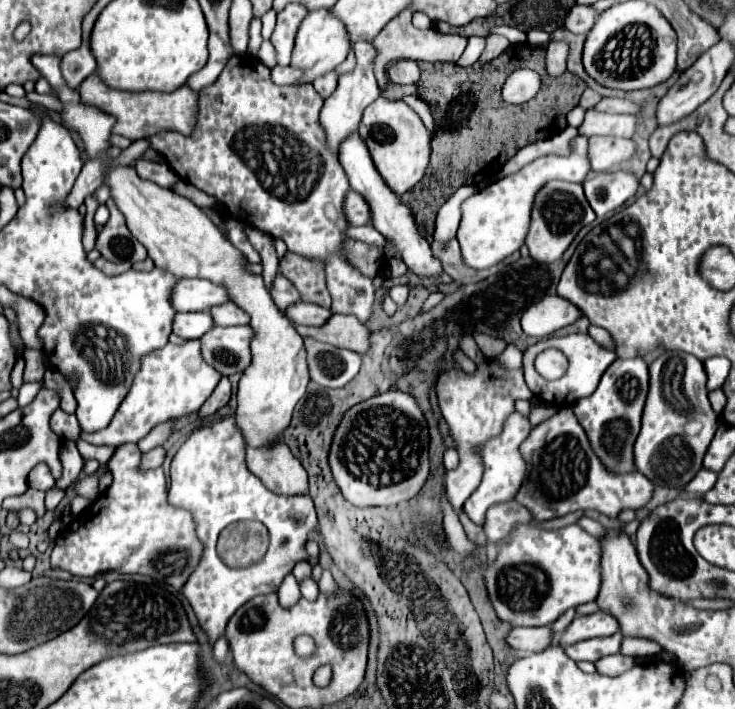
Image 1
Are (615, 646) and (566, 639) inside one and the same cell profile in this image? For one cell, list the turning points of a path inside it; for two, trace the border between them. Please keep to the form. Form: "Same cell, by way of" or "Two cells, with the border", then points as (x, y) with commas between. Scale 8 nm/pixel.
Two cells, with the border (564, 648), (574, 645), (579, 641), (586, 641), (587, 639), (597, 637), (608, 637), (618, 633), (620, 630)

